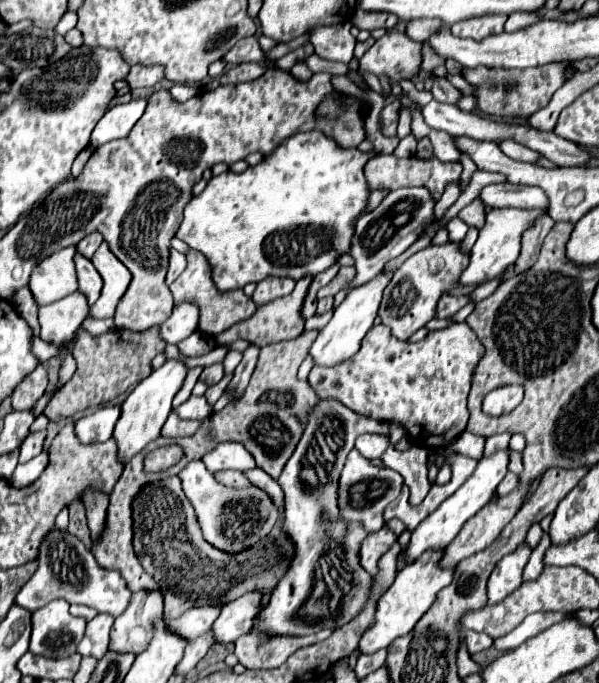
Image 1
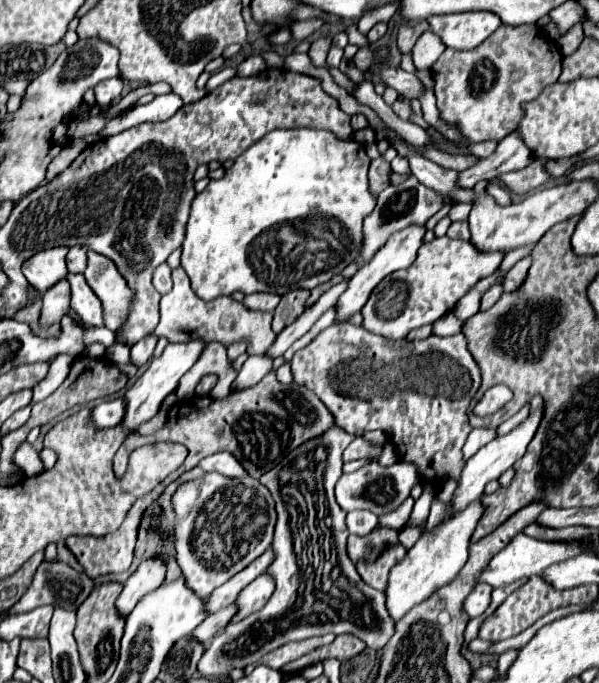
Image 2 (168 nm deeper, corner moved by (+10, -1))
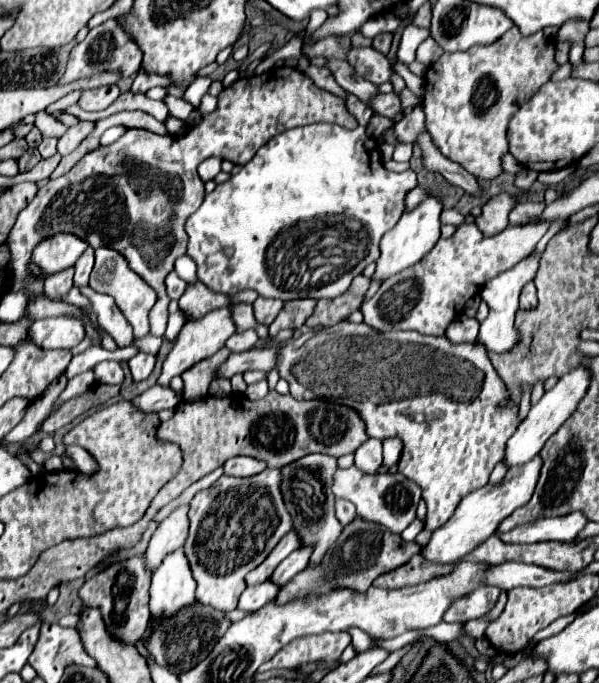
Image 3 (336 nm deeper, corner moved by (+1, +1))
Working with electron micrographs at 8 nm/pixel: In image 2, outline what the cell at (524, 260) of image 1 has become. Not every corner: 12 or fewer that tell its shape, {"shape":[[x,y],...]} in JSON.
{"shape":[[530,256],[516,262],[504,276],[504,292],[516,290],[530,268]]}

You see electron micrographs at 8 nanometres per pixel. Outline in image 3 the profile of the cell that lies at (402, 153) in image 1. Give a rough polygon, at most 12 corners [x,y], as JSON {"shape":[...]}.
{"shape":[[413,144],[395,147],[392,159],[408,162],[413,154]]}

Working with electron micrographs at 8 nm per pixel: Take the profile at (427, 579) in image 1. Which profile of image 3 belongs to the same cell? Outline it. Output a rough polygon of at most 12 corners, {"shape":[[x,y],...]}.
{"shape":[[541,456],[461,500],[423,556],[455,564],[535,490]]}

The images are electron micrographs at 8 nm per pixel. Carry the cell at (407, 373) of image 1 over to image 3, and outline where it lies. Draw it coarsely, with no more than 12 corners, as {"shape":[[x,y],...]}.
{"shape":[[339,322],[279,346],[297,400],[399,438],[427,530],[519,406],[483,344]]}

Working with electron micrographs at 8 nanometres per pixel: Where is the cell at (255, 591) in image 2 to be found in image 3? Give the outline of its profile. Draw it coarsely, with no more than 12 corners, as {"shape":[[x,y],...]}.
{"shape":[[301,546],[275,568],[271,580],[287,584],[307,568],[313,546]]}

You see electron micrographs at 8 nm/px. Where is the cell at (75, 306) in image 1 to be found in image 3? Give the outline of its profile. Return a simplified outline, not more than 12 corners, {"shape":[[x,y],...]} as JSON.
{"shape":[[73,268],[43,280],[49,298],[61,298],[73,288]]}

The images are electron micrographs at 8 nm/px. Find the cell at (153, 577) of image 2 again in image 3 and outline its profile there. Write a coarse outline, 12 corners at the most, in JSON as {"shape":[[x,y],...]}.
{"shape":[[179,506],[159,522],[145,552],[155,570],[169,552],[185,544],[187,510]]}

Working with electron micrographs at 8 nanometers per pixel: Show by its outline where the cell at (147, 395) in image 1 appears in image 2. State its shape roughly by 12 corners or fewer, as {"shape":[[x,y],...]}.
{"shape":[[202,340],[168,344],[126,390],[130,434],[198,360]]}

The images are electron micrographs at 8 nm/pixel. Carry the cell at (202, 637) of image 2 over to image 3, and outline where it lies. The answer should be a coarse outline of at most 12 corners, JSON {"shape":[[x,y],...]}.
{"shape":[[271,580],[247,586],[239,598],[245,612],[271,602],[279,586]]}

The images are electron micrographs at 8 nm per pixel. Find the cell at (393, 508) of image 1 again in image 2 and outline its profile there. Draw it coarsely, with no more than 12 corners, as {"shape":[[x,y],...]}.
{"shape":[[368,510],[346,516],[350,534],[372,532],[376,516]]}

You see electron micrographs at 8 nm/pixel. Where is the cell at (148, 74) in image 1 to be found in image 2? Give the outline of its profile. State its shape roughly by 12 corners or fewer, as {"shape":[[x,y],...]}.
{"shape":[[120,76],[100,82],[96,100],[108,106],[124,90]]}

